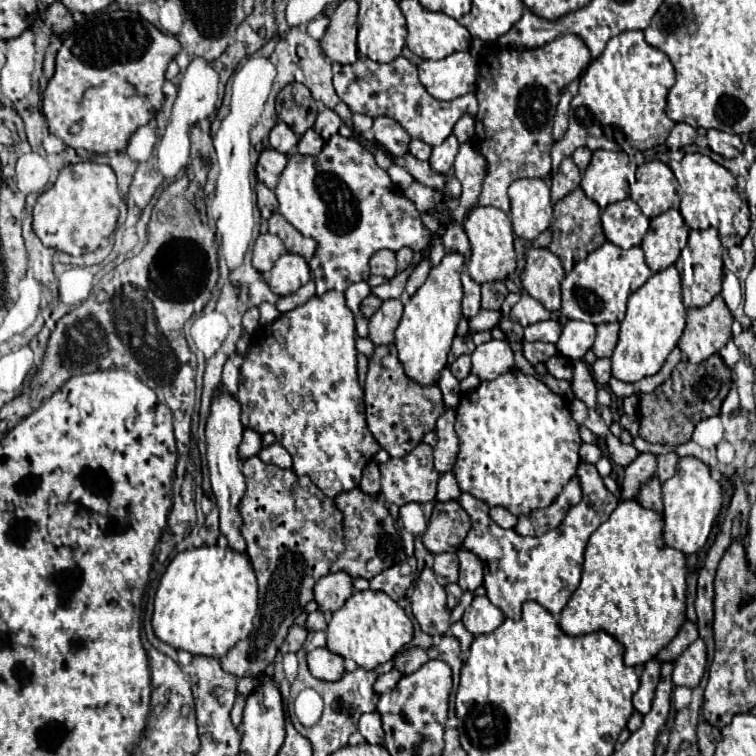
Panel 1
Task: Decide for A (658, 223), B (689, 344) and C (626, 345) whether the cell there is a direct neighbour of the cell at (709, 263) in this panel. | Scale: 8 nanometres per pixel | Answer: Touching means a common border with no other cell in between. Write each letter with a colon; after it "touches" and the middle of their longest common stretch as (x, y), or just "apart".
A: touches (683, 247)
B: touches (707, 303)
C: touches (680, 287)

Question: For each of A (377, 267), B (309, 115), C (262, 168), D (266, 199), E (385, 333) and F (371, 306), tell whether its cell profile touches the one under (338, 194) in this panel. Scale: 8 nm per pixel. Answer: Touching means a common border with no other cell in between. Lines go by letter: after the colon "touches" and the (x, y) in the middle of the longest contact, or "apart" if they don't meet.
A: touches (376, 252)
B: apart
C: touches (281, 172)
D: touches (276, 199)
E: touches (368, 327)
F: touches (360, 306)

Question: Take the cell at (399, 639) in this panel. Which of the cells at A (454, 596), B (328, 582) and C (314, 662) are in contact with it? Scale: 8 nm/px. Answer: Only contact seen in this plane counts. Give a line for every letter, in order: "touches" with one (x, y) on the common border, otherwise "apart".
A: apart
B: touches (342, 604)
C: touches (335, 652)

